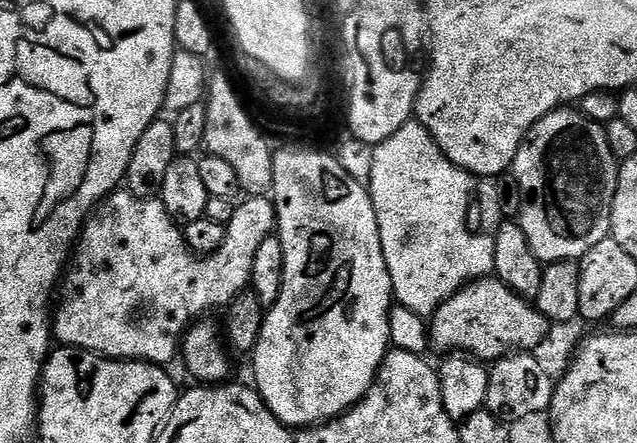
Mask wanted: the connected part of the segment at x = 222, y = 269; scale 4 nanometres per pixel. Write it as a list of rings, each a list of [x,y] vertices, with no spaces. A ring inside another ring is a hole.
[[[126,190],[112,192],[84,223],[73,263],[62,277],[57,307],[53,312],[54,339],[60,345],[94,352],[109,360],[141,360],[145,364],[170,365],[170,360],[180,355],[181,345],[193,322],[206,317],[203,315],[214,308],[226,309],[231,301],[248,291],[253,258],[257,258],[261,246],[276,231],[275,206],[267,196],[252,196],[244,201],[225,225],[227,237],[222,246],[216,252],[202,256],[192,252],[184,229],[171,219],[162,199],[140,200]]]

